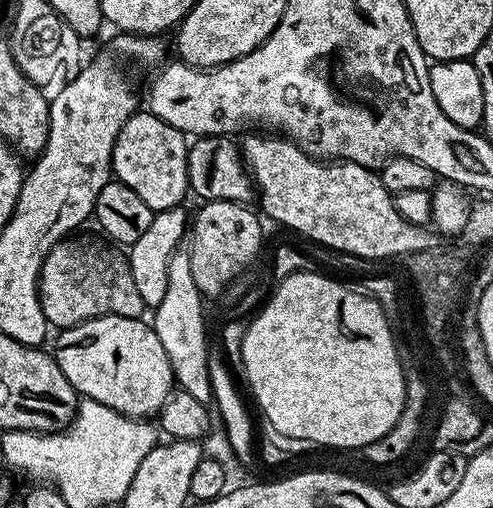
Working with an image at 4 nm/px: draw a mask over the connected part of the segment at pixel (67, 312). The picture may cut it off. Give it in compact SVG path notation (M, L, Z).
M70 236L58 242L45 257L39 289L46 323L50 327L64 328L104 314L141 318L147 307L143 304L143 296L135 289L135 280L131 280L128 261L108 250L104 241L88 242L77 237Z

